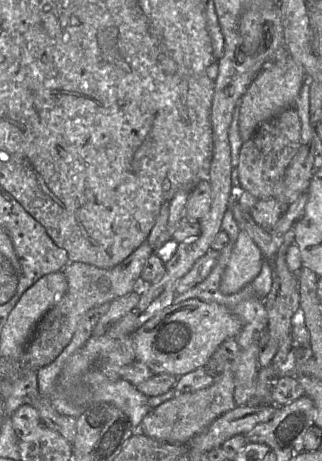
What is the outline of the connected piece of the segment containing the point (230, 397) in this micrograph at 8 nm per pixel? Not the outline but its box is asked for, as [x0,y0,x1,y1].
[138,367,235,443]

